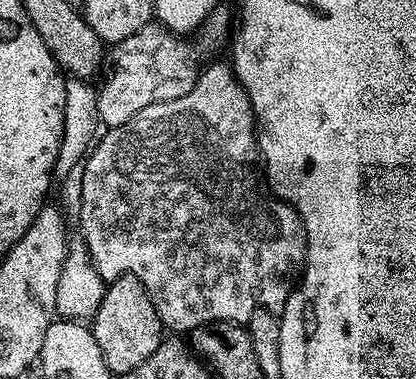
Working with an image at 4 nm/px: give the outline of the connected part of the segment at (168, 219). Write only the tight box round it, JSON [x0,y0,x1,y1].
[76,62,306,333]

